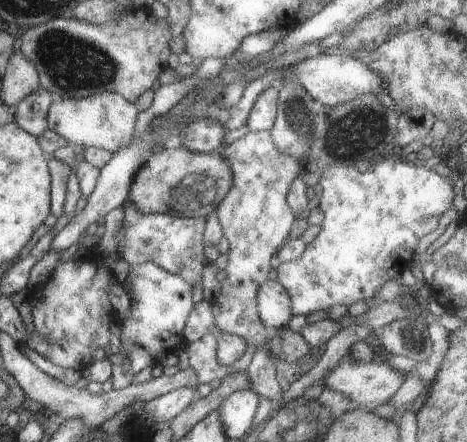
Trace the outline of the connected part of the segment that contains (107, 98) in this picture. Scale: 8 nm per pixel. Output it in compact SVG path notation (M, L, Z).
M104 92L84 98L56 96L47 115L48 128L69 143L85 147L100 147L116 152L134 138L140 108L118 92Z

